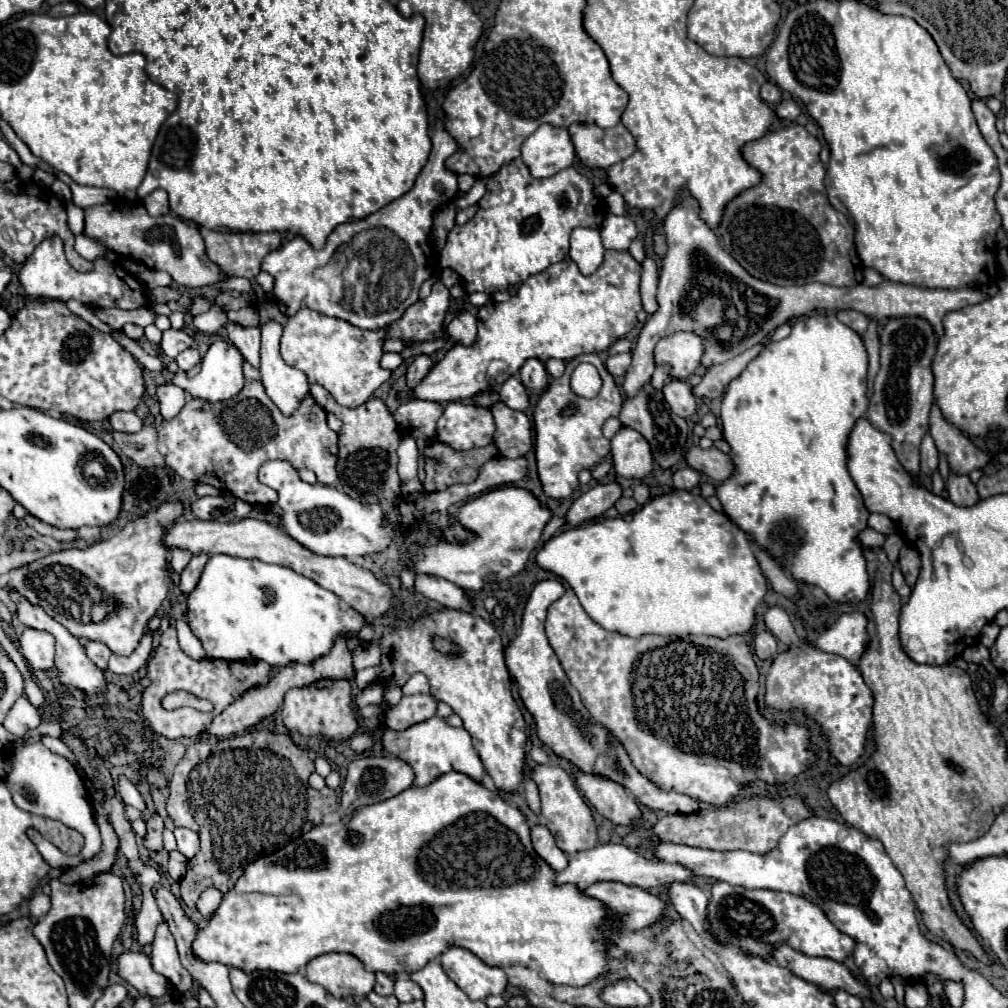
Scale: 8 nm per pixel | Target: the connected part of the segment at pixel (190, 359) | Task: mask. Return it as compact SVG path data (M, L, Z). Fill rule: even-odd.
M186 348L184 352L180 352L180 354L176 356L176 362L178 362L180 370L188 372L190 368L194 368L194 366L200 362L200 354L198 354L196 348Z

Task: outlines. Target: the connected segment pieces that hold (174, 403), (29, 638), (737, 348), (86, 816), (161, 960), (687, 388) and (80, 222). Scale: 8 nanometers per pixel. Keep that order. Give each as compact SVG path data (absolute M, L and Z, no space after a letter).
M162 384L158 386L158 402L160 402L160 412L166 420L174 418L182 406L184 406L184 390L174 386L174 384Z
M26 628L20 636L22 654L36 670L50 670L54 666L54 636L44 630Z
M682 192L680 202L666 216L664 226L668 236L668 252L662 260L662 272L658 280L658 310L648 316L636 346L632 348L632 364L622 384L626 396L634 396L642 388L642 384L651 380L655 370L653 351L658 340L680 330L696 332L704 340L706 352L702 356L702 366L708 368L748 350L764 336L770 336L780 324L804 316L810 310L852 308L876 320L920 316L934 326L940 338L944 334L944 314L962 310L968 304L978 304L986 298L974 288L928 290L896 282L880 282L878 286L858 284L854 288L832 288L816 282L804 286L768 284L750 276L732 256L724 252L716 234L700 220L698 210L700 208L696 200L688 192Z
M24 742L22 746L6 748L6 758L12 764L12 770L6 776L6 786L18 808L38 814L38 816L58 820L64 826L74 828L80 834L84 834L84 848L80 850L80 854L68 856L68 854L62 854L50 840L42 838L38 830L28 830L28 836L36 844L42 858L52 868L66 870L66 868L80 864L80 860L86 860L88 856L94 856L96 852L100 852L100 830L96 828L96 822L94 822L90 792L86 790L86 784L76 772L76 768L64 756L50 752L42 742Z
M162 920L156 928L156 936L154 936L154 950L152 950L152 968L156 972L160 972L174 990L178 990L180 994L188 992L194 984L192 976L188 974L188 970L180 964L178 952L176 952L176 942L174 936L168 930L166 920Z
M672 378L668 384L664 384L664 396L678 416L688 418L696 412L696 398L692 396L692 386L688 382Z
M72 200L68 202L68 226L72 228L74 234L84 232L84 210L78 208Z

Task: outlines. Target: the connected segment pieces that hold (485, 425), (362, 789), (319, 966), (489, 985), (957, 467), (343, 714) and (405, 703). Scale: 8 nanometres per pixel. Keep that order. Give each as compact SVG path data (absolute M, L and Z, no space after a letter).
M448 402L438 420L434 440L454 450L486 446L494 440L494 420L488 408L466 402Z
M368 756L368 758L358 758L352 760L344 778L344 786L342 786L342 800L340 800L340 816L348 818L352 816L352 812L360 806L366 804L376 804L382 800L388 800L400 792L404 792L406 788L410 788L414 784L414 772L410 768L408 762L400 760L398 756Z
M336 952L314 958L306 966L306 978L314 984L320 984L336 998L364 998L376 984L374 972L368 972L360 960Z
M452 946L440 956L440 964L448 978L470 998L484 1000L490 994L502 994L508 980L502 968L486 966L472 952Z
M934 404L930 412L930 432L936 448L946 454L952 472L970 474L972 470L984 468L990 462L990 456L984 450L974 446L968 436L964 436L954 424L944 420L938 404Z
M320 680L304 688L294 688L284 698L282 722L288 732L298 732L302 736L326 736L334 742L348 740L354 732L360 730L350 682L348 680Z
M430 694L420 696L402 696L400 704L388 708L382 712L380 722L382 726L388 726L390 730L406 730L412 724L424 722L436 714L438 700Z

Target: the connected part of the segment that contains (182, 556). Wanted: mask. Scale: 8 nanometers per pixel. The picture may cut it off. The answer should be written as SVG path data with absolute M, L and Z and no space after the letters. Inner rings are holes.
M172 548L172 560L170 560L170 564L172 564L174 572L178 572L178 574L180 574L180 572L186 568L186 564L190 562L190 558L192 558L192 552L190 552L190 550Z

